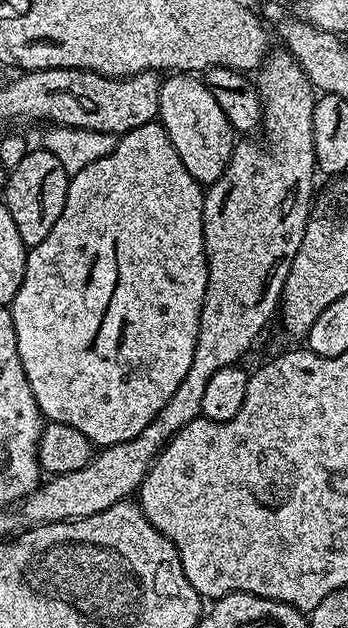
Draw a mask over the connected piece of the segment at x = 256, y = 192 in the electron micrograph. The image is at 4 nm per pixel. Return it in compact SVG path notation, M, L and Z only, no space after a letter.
M273 50L268 58L264 60L258 71L258 76L260 75L260 79L258 78L258 90L260 93L260 106L262 108L262 132L264 131L264 139L268 144L265 147L259 147L256 143L237 142L236 147L232 151L230 161L222 173L222 177L218 177L218 181L214 181L204 191L204 252L206 253L206 261L208 262L208 284L206 285L206 297L202 305L202 313L200 314L198 341L194 345L194 361L190 365L190 369L186 369L186 377L182 377L182 385L178 385L178 389L174 389L174 395L170 397L170 401L166 401L166 405L162 405L158 417L154 417L154 421L150 425L146 425L146 429L142 429L142 433L138 433L138 437L134 437L130 441L122 441L118 445L99 448L95 452L94 458L86 465L82 465L82 469L74 469L74 473L66 473L65 475L54 475L47 481L41 482L40 486L26 496L19 504L18 510L24 514L25 524L43 525L45 523L64 523L68 519L90 517L94 513L102 513L102 509L110 509L110 505L123 503L129 497L135 496L139 492L142 481L150 469L150 465L158 457L161 449L171 441L174 433L178 433L178 429L190 425L190 421L201 418L202 393L206 393L206 385L210 382L210 377L214 377L214 373L218 373L218 369L239 364L241 362L240 358L251 349L252 342L263 333L264 326L271 319L273 322L274 316L278 311L280 295L284 291L284 282L288 276L288 267L294 261L294 253L298 253L298 245L302 245L302 237L306 233L306 225L314 211L314 206L312 207L312 178L317 178L318 175L316 169L316 154L314 153L314 121L312 120L317 96L314 94L314 88L308 79L308 75L300 68L295 56L287 50L279 50Z

